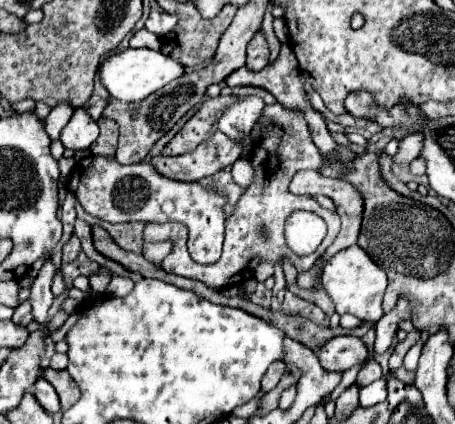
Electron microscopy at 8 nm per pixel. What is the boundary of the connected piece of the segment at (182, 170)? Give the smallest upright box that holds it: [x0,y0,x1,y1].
[152,132,240,180]

